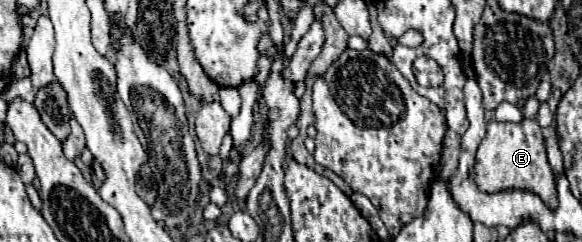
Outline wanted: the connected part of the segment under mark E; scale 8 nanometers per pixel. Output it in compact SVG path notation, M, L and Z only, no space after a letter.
M523 119L519 125L491 121L487 123L487 137L479 145L475 161L475 183L483 193L499 193L509 189L531 191L541 197L541 201L555 211L557 209L557 189L555 173L547 163L543 133L535 119Z

